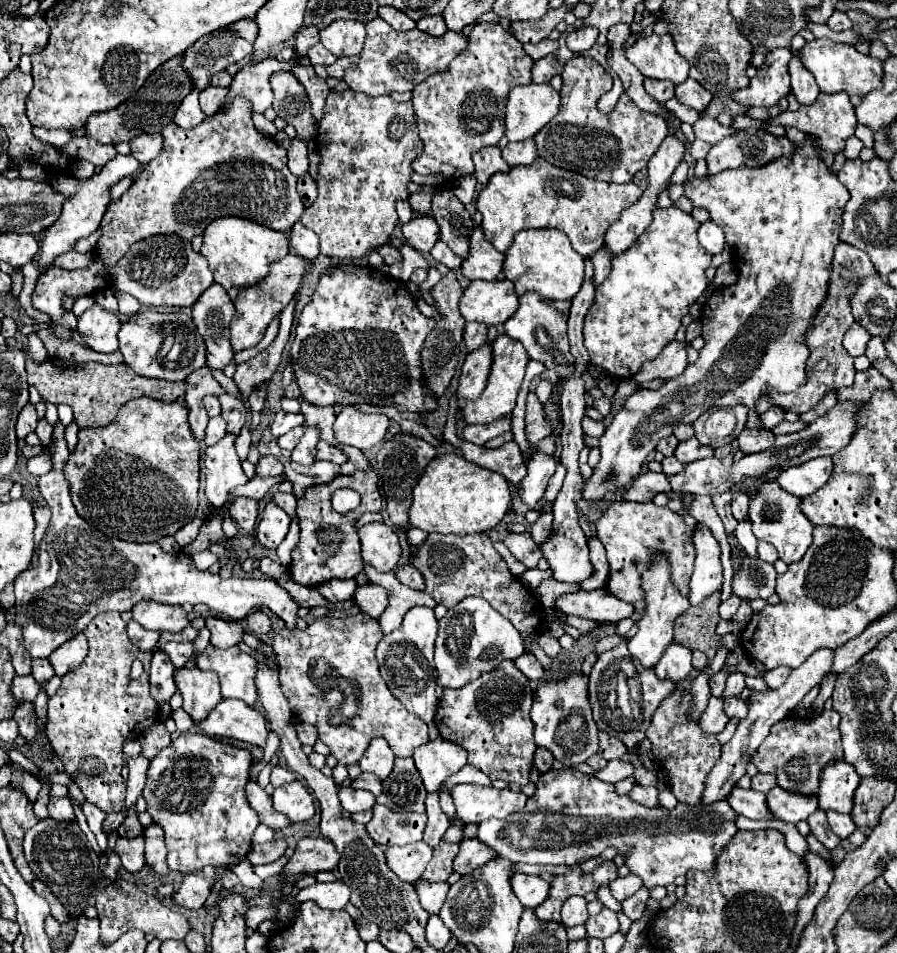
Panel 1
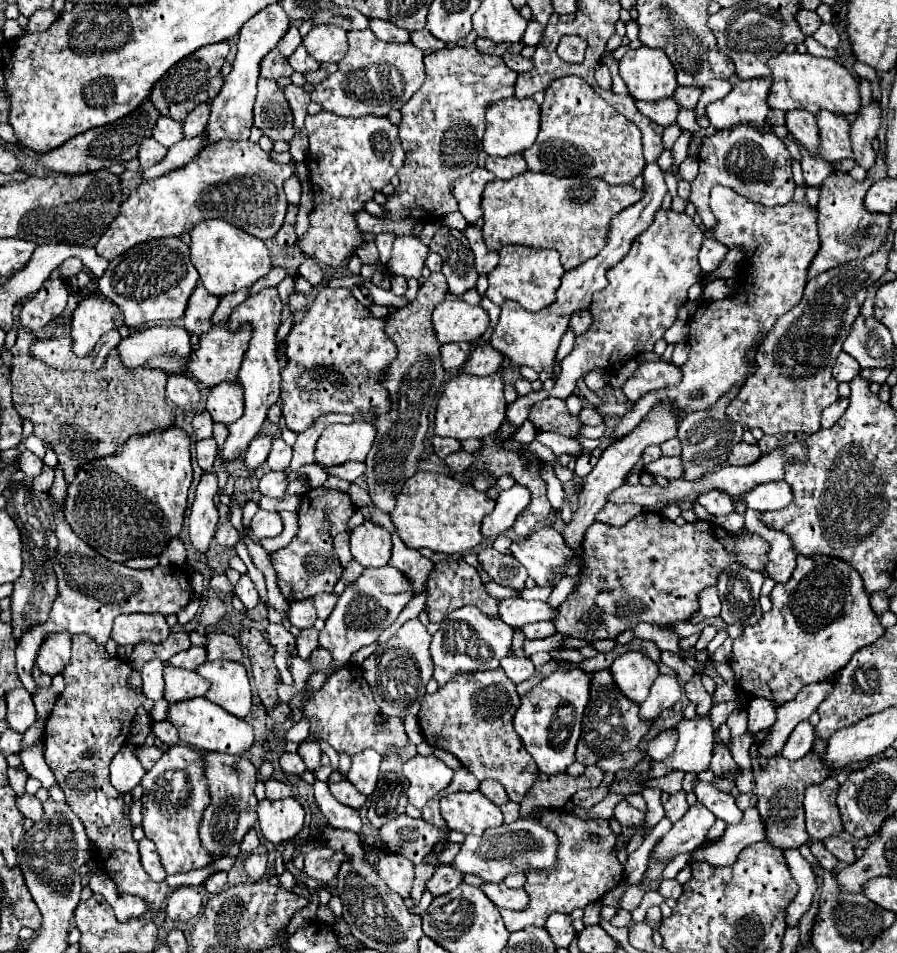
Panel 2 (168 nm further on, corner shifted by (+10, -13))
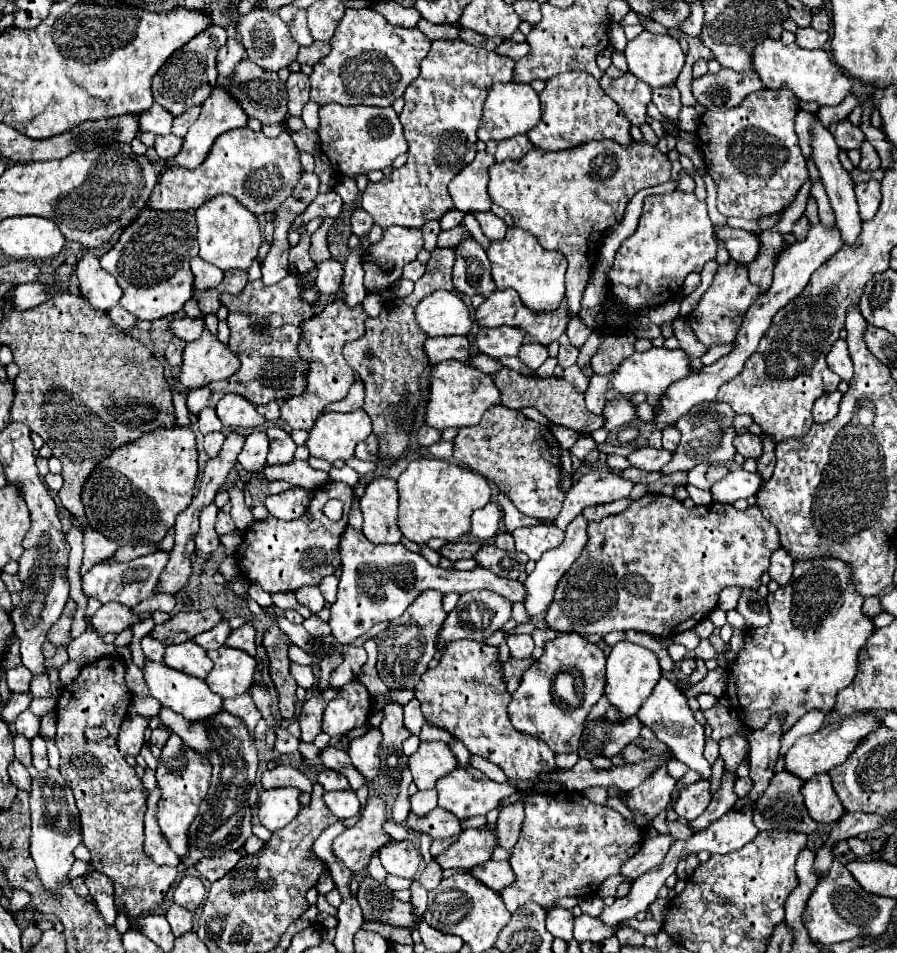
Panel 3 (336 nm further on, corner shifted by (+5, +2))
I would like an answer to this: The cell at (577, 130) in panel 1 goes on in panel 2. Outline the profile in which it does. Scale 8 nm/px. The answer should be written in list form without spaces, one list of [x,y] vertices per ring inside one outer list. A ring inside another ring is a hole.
[[[563,76],[561,80],[553,80],[545,90],[541,130],[535,144],[523,152],[523,158],[531,172],[559,178],[599,178],[613,186],[631,184],[647,164],[641,138],[641,130],[607,104],[585,80],[579,76]]]

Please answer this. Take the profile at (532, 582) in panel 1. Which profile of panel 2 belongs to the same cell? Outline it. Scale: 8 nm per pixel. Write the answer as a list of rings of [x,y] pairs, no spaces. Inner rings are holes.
[[[487,582],[485,586],[489,586],[489,592],[493,592],[495,598],[513,598],[513,596],[521,594],[521,592],[513,590],[513,588],[503,588],[503,586],[497,584],[497,582]]]

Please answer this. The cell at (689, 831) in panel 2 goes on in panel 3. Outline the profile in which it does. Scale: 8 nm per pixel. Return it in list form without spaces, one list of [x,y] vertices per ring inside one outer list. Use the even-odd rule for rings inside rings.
[[[658,835],[656,839],[644,839],[640,851],[638,851],[634,857],[630,857],[630,859],[622,865],[622,869],[620,869],[620,875],[622,875],[626,881],[620,883],[616,897],[626,897],[628,891],[630,891],[630,885],[632,885],[640,875],[650,871],[650,869],[654,869],[656,865],[660,865],[662,859],[664,859],[664,855],[666,855],[666,851],[670,849],[670,843],[672,843],[672,841],[674,841],[674,839],[672,839],[670,835]]]

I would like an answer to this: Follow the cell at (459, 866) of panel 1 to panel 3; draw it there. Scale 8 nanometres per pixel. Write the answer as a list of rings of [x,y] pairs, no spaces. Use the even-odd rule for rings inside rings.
[[[432,859],[432,861],[426,865],[426,869],[420,873],[418,881],[420,881],[420,885],[422,885],[424,889],[428,889],[428,891],[436,889],[438,883],[442,881],[442,869],[440,869],[440,865]]]

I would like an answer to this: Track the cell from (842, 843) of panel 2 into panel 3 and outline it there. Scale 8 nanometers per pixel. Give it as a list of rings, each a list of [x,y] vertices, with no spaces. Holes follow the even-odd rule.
[[[852,837],[852,839],[848,839],[848,845],[850,845],[850,849],[852,849],[852,853],[854,853],[856,857],[868,857],[868,855],[872,853],[872,847],[870,847],[870,843],[866,843],[866,841],[858,839],[858,837]]]

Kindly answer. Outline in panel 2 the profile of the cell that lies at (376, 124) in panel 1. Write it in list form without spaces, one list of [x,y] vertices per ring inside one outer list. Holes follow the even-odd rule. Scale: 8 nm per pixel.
[[[319,112],[307,116],[305,130],[309,134],[309,154],[305,166],[309,168],[309,182],[313,190],[313,210],[309,214],[309,228],[297,240],[301,252],[329,268],[339,268],[349,262],[357,248],[365,242],[357,226],[357,212],[373,200],[375,192],[397,174],[403,166],[405,152],[401,148],[397,126],[387,116],[337,116],[333,112]]]

